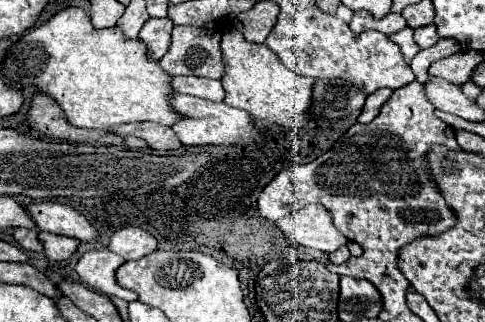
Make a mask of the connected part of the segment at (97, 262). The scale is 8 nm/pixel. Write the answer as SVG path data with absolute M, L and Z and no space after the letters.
M95 250L95 252L85 252L77 262L75 270L83 278L83 282L95 292L133 302L137 300L137 294L119 286L119 282L115 280L115 272L123 262L125 260L113 254L111 250Z

